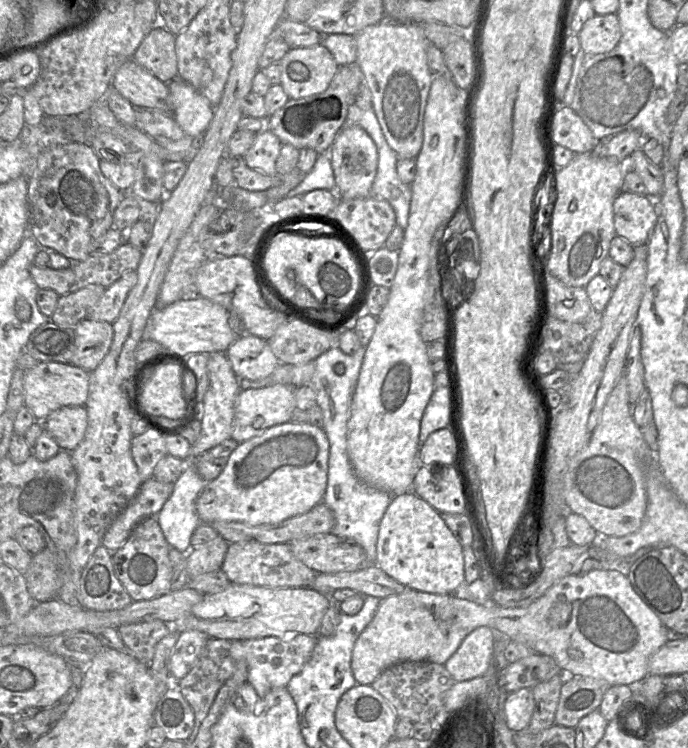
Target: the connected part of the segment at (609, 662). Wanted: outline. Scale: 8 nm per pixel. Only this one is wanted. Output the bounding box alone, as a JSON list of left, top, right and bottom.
[352,569,671,686]

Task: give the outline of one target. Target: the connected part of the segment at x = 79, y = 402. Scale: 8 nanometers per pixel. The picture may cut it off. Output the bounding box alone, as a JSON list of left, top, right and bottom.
[25,362,90,422]

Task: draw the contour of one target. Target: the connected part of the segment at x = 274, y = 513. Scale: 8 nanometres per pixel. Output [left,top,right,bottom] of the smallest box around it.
[196,422,329,525]

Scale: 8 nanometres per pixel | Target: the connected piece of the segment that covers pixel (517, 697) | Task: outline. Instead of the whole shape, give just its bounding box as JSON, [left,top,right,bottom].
[504,688,534,732]

